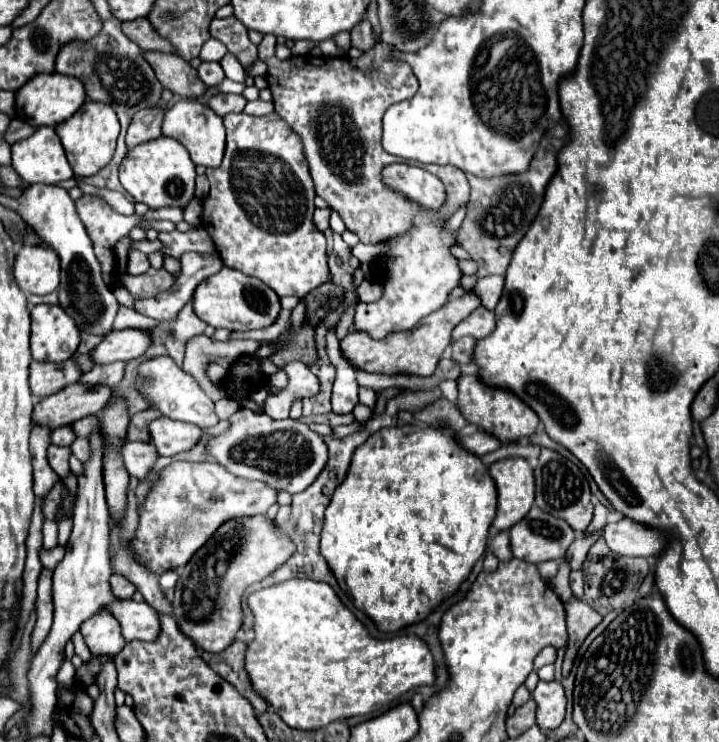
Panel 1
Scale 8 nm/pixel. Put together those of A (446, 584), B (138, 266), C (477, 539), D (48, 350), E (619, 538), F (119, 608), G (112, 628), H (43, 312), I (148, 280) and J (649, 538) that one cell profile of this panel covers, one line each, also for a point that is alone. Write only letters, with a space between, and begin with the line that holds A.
A C
B
D H
E J
F
G
I

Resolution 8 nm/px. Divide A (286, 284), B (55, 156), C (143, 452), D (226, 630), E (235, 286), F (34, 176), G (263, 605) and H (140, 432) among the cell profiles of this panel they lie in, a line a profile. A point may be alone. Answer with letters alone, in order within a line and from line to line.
A
B F
C
D
E
G
H

